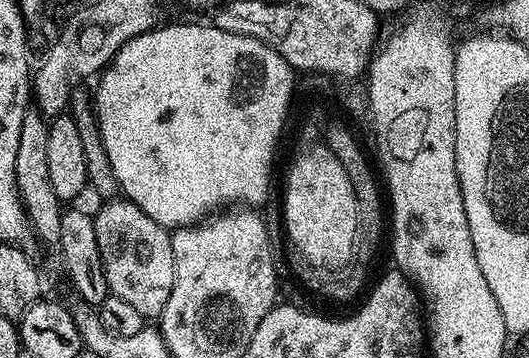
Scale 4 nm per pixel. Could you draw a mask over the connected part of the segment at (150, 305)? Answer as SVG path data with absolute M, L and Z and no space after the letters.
M113 197L99 205L100 212L95 212L92 224L109 292L123 299L127 304L134 305L138 313L144 315L145 320L159 320L162 309L166 305L166 297L174 285L174 253L169 228L158 225L154 217L146 217L146 213L138 209L138 205L123 197Z

